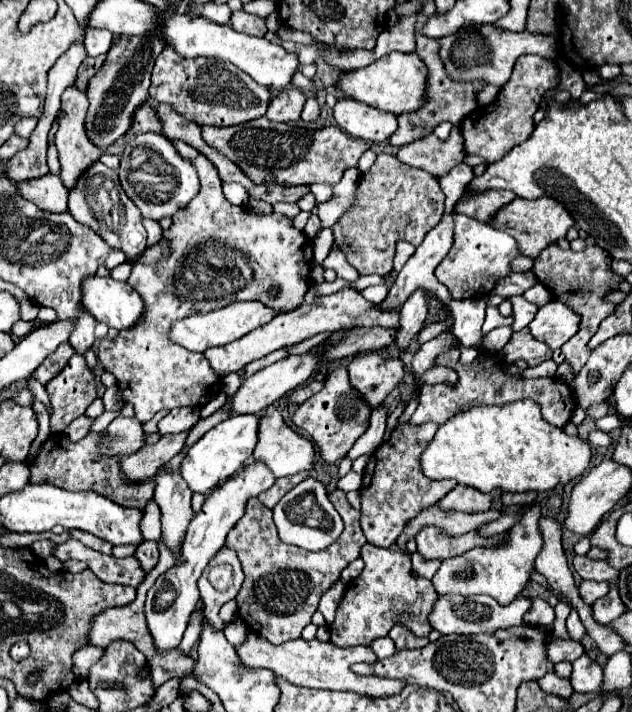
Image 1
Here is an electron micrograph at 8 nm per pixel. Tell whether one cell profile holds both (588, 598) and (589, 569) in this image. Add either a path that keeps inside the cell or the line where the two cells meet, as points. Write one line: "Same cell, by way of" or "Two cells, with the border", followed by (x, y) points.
Two cells, with the border (582, 580), (610, 582)

